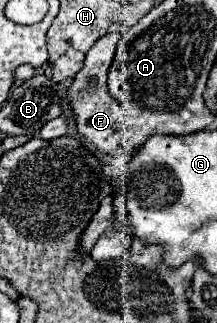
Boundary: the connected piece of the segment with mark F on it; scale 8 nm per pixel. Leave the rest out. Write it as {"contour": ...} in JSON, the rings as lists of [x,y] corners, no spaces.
{"contour":[[[111,33],[95,41],[95,45],[87,51],[85,63],[79,69],[79,73],[73,77],[69,89],[67,89],[67,101],[69,109],[75,115],[77,123],[77,135],[91,147],[95,147],[99,153],[111,153],[119,147],[119,141],[123,141],[123,107],[111,97],[107,89],[107,71],[111,65],[111,59],[115,55],[119,41],[119,33]]]}

